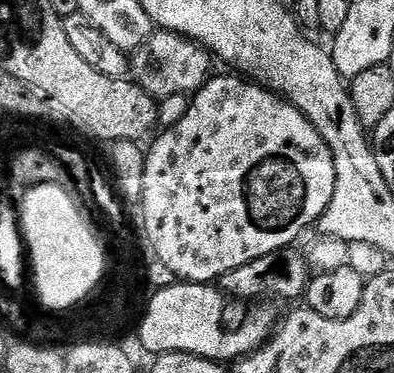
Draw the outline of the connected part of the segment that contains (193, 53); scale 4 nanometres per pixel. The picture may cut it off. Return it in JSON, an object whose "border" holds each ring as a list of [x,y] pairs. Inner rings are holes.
{"border":[[[157,28],[139,49],[132,51],[129,73],[132,81],[145,89],[152,98],[160,100],[176,94],[192,95],[198,91],[210,77],[209,62],[211,55],[208,50],[190,42],[181,34]]]}

